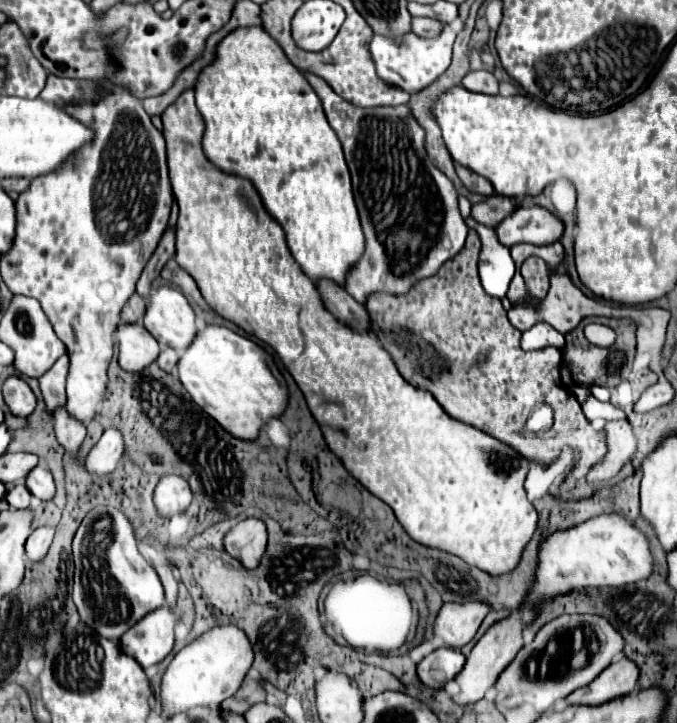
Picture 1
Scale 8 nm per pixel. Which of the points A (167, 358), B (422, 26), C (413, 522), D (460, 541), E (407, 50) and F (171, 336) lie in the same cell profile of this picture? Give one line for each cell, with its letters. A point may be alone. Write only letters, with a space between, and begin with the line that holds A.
A
B
C D
E
F

